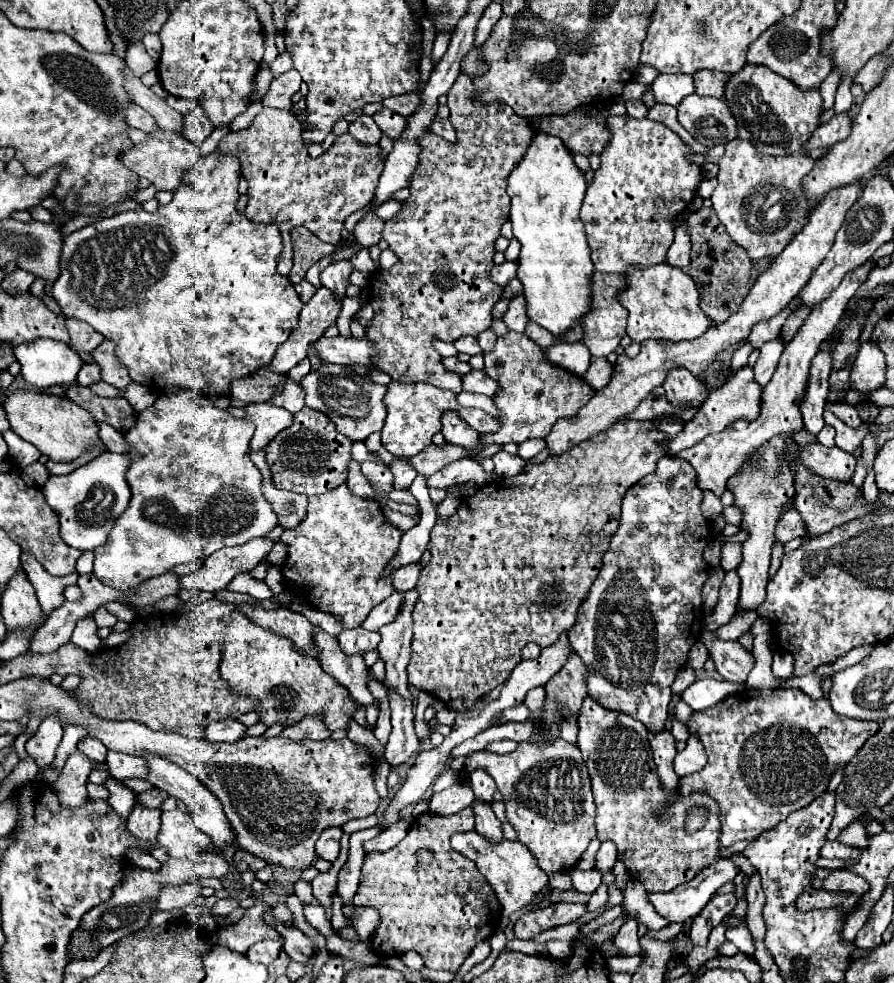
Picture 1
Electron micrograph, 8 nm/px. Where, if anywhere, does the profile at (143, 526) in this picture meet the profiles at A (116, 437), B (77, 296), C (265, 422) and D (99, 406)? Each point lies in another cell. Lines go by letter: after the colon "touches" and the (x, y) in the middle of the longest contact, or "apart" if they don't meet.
A: touches (126, 442)
B: touches (196, 390)
C: touches (254, 430)
D: touches (132, 426)

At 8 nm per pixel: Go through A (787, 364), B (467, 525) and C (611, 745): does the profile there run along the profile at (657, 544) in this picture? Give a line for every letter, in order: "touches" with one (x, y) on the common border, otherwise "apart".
A: touches (692, 471)
B: touches (610, 540)
C: touches (619, 712)

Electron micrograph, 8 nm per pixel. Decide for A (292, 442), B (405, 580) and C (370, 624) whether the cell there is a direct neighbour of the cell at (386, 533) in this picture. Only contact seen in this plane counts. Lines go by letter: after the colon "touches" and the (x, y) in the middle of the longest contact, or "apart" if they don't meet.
A: touches (328, 490)
B: touches (392, 583)
C: touches (375, 607)

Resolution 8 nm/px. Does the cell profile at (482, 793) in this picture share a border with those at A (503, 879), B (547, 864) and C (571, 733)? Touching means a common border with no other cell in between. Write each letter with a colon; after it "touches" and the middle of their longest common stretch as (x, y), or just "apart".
A: apart
B: touches (487, 774)
C: apart

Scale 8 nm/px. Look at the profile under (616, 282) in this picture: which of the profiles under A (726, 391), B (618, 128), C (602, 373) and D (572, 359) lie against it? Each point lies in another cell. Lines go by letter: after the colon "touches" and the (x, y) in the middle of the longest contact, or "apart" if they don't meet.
A: apart
B: touches (609, 273)
C: touches (599, 356)
D: touches (587, 347)

